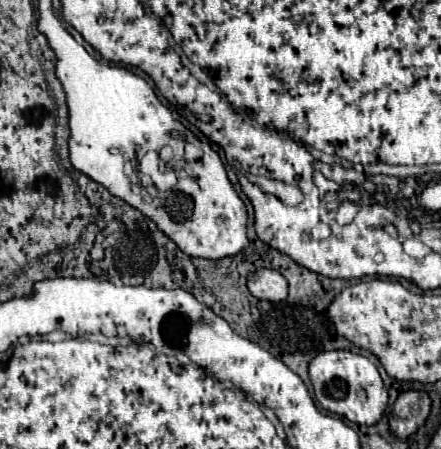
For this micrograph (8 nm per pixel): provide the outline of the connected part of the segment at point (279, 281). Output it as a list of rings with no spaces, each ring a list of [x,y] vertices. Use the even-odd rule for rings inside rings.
[[[259,268],[247,278],[247,288],[255,298],[281,302],[287,298],[287,280],[271,268]]]

